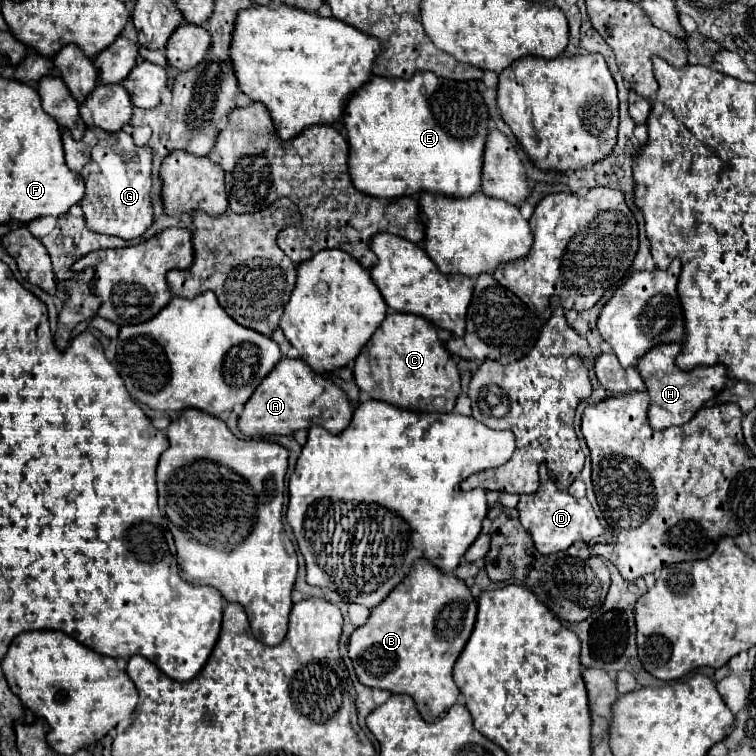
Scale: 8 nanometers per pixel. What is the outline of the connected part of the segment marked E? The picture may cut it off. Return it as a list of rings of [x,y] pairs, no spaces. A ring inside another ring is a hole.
[[[416,71],[410,79],[386,79],[386,77],[372,77],[364,87],[360,87],[352,99],[348,101],[344,109],[344,125],[348,131],[348,143],[350,143],[350,177],[354,187],[360,193],[372,195],[372,197],[418,197],[420,193],[434,193],[434,195],[446,195],[446,197],[470,197],[480,191],[482,185],[482,159],[484,159],[484,147],[486,147],[486,135],[488,135],[488,123],[490,115],[484,105],[482,95],[478,89],[472,89],[466,81],[448,81],[442,77],[436,77],[432,71]]]

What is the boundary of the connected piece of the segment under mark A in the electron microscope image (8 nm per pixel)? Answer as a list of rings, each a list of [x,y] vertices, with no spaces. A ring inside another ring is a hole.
[[[284,357],[244,405],[238,429],[246,437],[292,435],[294,431],[310,429],[312,425],[322,425],[330,433],[340,433],[352,421],[352,411],[346,393],[338,385],[314,373],[306,361]]]

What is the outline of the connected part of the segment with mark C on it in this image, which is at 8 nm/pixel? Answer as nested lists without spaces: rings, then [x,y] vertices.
[[[388,313],[370,337],[354,365],[356,385],[372,399],[420,413],[450,413],[460,393],[460,375],[454,359],[438,339],[436,327],[410,313]]]

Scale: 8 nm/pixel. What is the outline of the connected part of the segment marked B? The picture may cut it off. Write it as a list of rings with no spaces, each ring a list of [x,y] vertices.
[[[424,557],[414,561],[398,589],[374,607],[368,621],[350,635],[348,655],[360,683],[406,693],[416,701],[424,721],[436,721],[460,695],[452,679],[452,667],[470,639],[476,609],[476,601],[462,579],[442,575]]]

